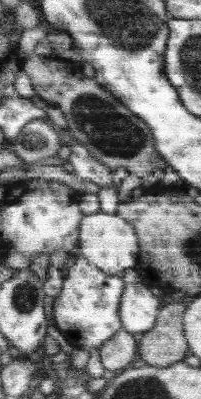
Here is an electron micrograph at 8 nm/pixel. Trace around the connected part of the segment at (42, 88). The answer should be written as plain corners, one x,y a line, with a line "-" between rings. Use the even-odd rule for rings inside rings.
34,54
27,58
23,70
32,80
36,94
45,100
44,104
53,102
61,108
73,137
91,157
107,166
111,173
123,168
129,175
143,178
157,169
164,170
168,167
166,160
155,149
150,125
93,78
83,76
81,72
59,60
37,60
37,55
-
55,84
59,84
59,96
55,92

